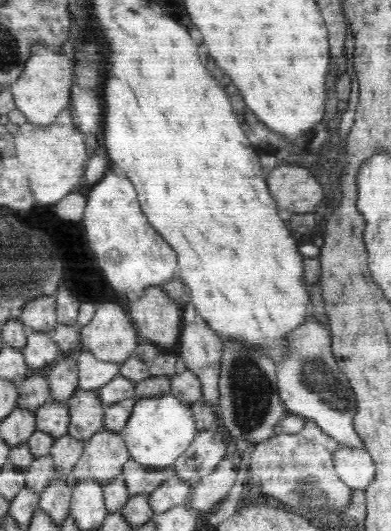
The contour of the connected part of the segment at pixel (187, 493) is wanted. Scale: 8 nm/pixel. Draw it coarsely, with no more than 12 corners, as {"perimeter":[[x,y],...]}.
{"perimeter":[[171,477],[149,494],[154,514],[187,504],[192,485]]}

